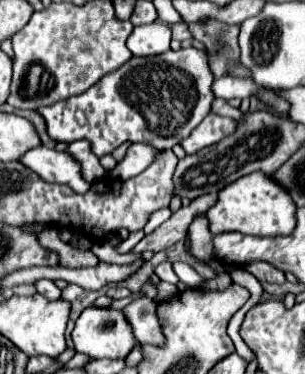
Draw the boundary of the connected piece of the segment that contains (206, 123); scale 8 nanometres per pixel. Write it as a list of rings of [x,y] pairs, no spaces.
[[[209,113],[199,123],[199,127],[193,129],[193,133],[187,139],[181,141],[181,147],[185,149],[187,155],[193,155],[193,153],[201,151],[203,147],[219,143],[221,139],[225,139],[225,135],[233,135],[235,129],[237,129],[237,121],[235,119]]]

